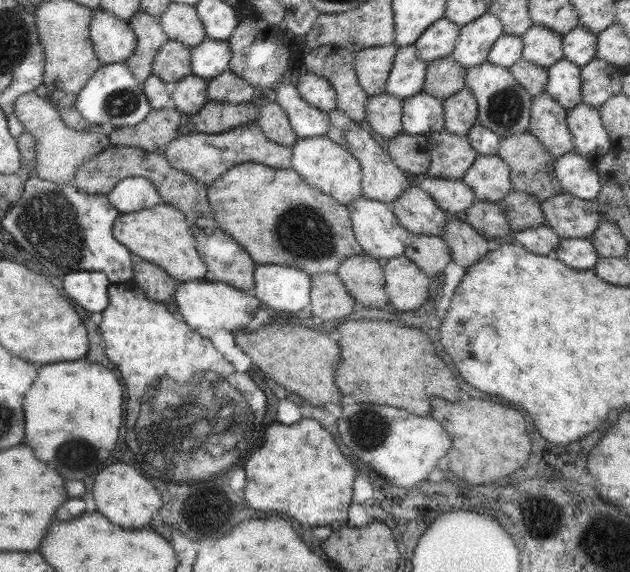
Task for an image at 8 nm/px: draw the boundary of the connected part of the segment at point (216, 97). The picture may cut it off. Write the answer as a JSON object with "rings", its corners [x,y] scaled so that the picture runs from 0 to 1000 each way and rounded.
{"rings":[[[363,122],[327,142],[330,177],[379,182],[400,170],[400,150]]]}

